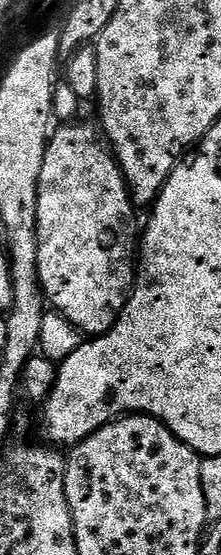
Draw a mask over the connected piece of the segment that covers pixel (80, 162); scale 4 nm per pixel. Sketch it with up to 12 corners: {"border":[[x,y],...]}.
{"border":[[97,127],[38,183],[38,283],[87,337],[120,318],[140,224]]}

